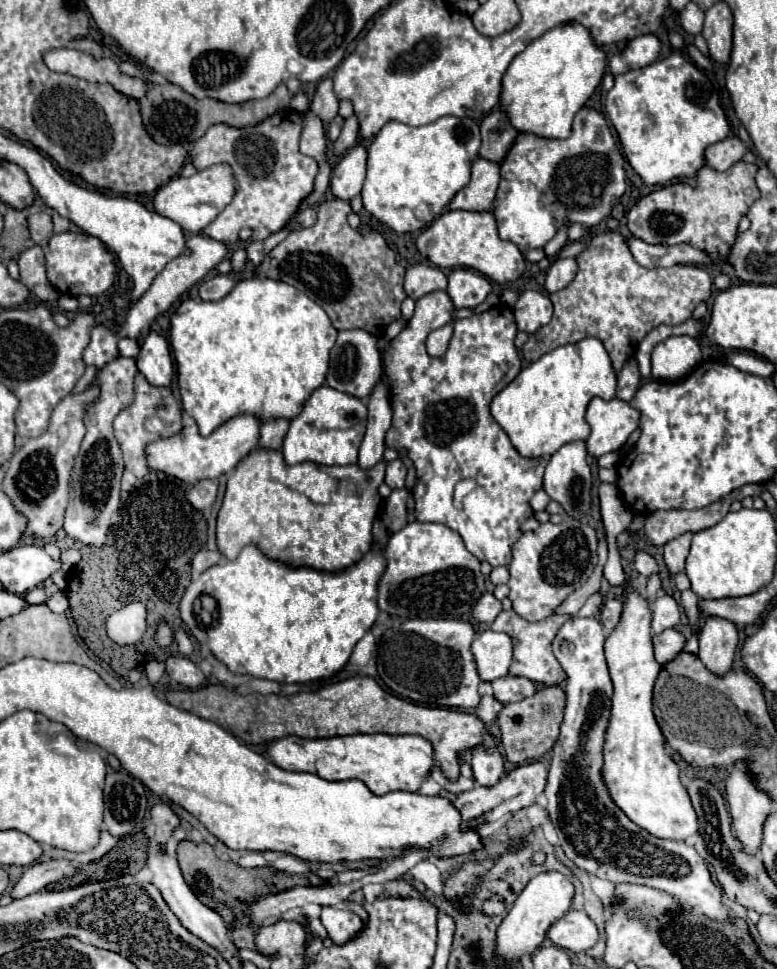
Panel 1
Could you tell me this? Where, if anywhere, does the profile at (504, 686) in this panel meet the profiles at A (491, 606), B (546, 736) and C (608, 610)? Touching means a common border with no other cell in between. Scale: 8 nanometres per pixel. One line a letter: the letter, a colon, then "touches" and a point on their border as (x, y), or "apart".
A: apart
B: touches (523, 698)
C: apart

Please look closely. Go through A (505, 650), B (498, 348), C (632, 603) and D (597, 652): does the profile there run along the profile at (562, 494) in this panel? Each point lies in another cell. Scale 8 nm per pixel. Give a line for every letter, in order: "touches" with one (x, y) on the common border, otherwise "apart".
A: apart
B: touches (543, 473)
C: apart
D: apart

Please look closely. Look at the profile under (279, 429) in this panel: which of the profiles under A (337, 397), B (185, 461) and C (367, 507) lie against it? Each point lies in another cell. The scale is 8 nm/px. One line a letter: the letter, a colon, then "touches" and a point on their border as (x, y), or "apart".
A: touches (285, 435)
B: touches (259, 433)
C: touches (269, 448)

